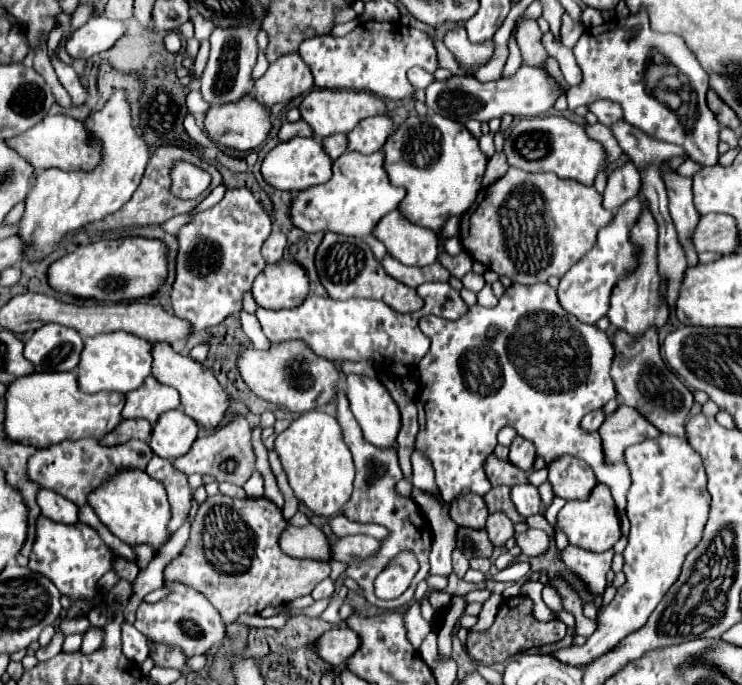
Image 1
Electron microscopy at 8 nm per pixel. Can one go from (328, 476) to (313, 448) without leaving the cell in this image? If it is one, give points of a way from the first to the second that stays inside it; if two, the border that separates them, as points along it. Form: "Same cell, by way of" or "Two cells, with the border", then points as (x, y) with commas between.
Same cell, by way of (330, 459)

